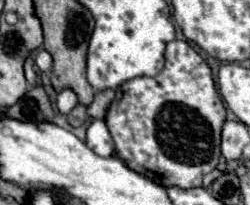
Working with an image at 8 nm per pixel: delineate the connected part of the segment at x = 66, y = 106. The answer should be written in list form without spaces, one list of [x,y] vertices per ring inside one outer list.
[[[62,89],[62,91],[58,93],[56,105],[58,105],[58,111],[66,115],[66,113],[70,113],[70,111],[78,105],[78,97],[76,97],[76,93],[74,93],[72,89]]]

